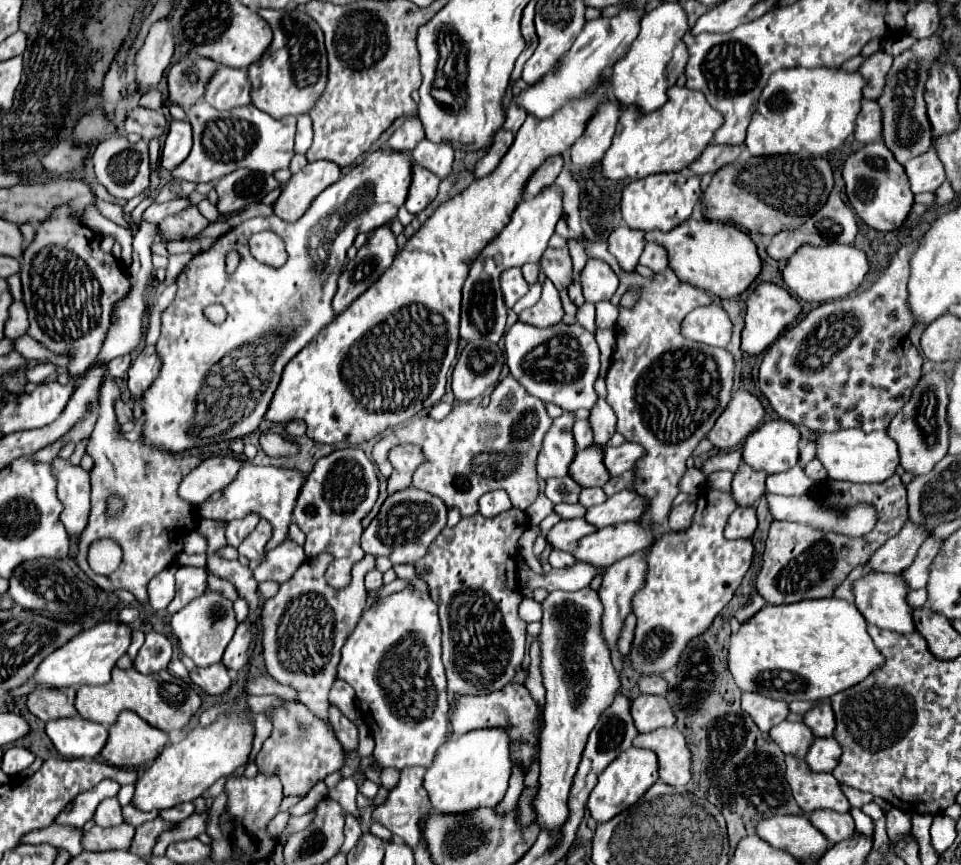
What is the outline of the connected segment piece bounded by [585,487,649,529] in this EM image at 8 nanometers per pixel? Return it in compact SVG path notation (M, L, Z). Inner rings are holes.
M629 487L609 497L605 503L589 507L585 521L601 529L601 527L615 525L621 521L639 519L647 511L647 507L649 507L649 499L639 495L633 487Z

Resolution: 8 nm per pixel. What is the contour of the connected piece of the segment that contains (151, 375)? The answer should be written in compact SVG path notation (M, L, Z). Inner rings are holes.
M147 345L129 367L129 391L133 393L135 399L141 399L141 395L159 375L159 369L161 369L161 359L157 355L157 349L155 345Z

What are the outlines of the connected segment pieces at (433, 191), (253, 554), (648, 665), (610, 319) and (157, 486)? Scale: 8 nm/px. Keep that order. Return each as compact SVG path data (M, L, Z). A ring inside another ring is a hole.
M417 163L413 165L413 181L409 187L409 195L407 195L407 211L417 215L419 211L423 211L435 197L437 197L437 189L439 189L439 177L433 175L431 171L425 171L423 167L419 167Z
M261 519L257 523L257 527L239 545L239 555L245 555L247 559L261 559L263 547L265 547L269 535L271 535L271 525L269 525L269 521Z
M703 487L699 493L697 511L693 515L693 525L681 533L669 531L647 551L645 587L637 591L637 595L633 595L633 615L637 617L637 625L635 625L635 637L631 645L629 663L639 675L655 675L655 673L673 669L679 663L679 657L683 649L687 647L687 643L695 639L697 635L703 635L711 627L713 619L721 613L723 607L729 605L733 593L741 585L747 569L751 567L753 543L751 539L731 541L723 537L725 523L735 507L737 503L733 503L731 495Z
M599 301L595 308L597 329L615 327L615 321L617 321L617 307L615 305L611 305L609 301Z
M105 377L99 397L99 419L87 445L87 453L95 461L89 473L91 513L89 523L81 533L79 553L75 561L81 571L101 589L125 589L131 591L139 603L149 603L149 581L177 561L185 547L185 535L189 535L197 527L197 505L185 503L185 499L177 495L177 487L181 479L189 475L189 471L193 471L193 467L197 467L197 463L201 463L203 459L191 455L185 457L179 453L161 453L151 447L143 447L139 441L129 443L121 439L119 423L113 411L113 401L117 397L121 397L121 389L113 383L113 379ZM111 495L125 501L125 509L117 515L107 513L107 501ZM99 539L113 539L123 551L123 561L111 575L97 575L87 563L89 545Z

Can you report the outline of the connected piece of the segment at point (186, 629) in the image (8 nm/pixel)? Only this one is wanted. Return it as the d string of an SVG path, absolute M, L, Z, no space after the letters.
M209 589L203 597L191 601L171 619L171 629L179 639L181 651L189 659L193 659L193 663L197 667L209 667L213 663L221 663L223 651L235 633L235 627L237 627L237 621L235 621L235 613L233 613L233 603L219 597L217 593L213 593Z

